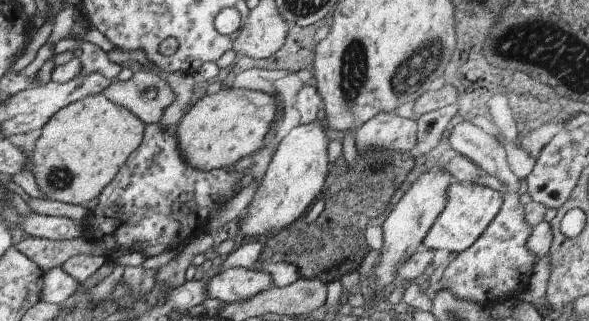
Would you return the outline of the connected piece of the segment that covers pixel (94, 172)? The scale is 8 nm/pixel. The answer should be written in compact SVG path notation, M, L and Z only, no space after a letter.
M103 93L59 109L43 126L32 152L32 173L45 199L82 205L97 199L144 137L146 124Z

